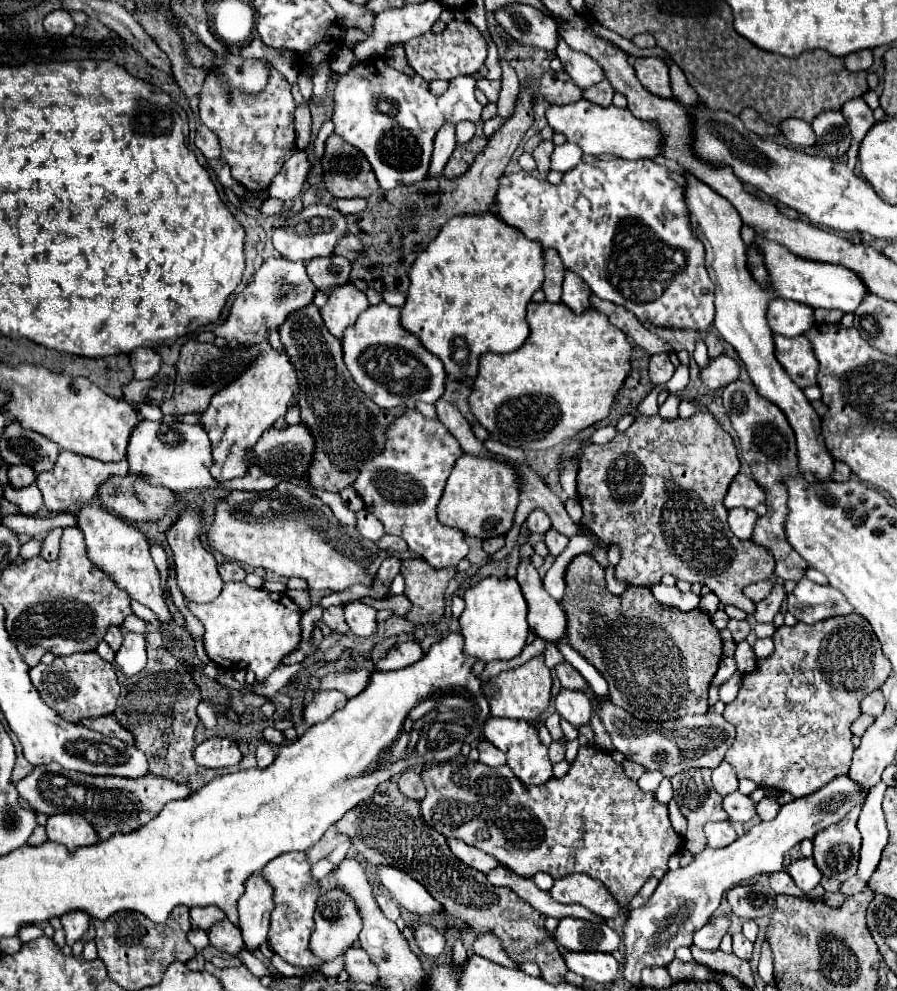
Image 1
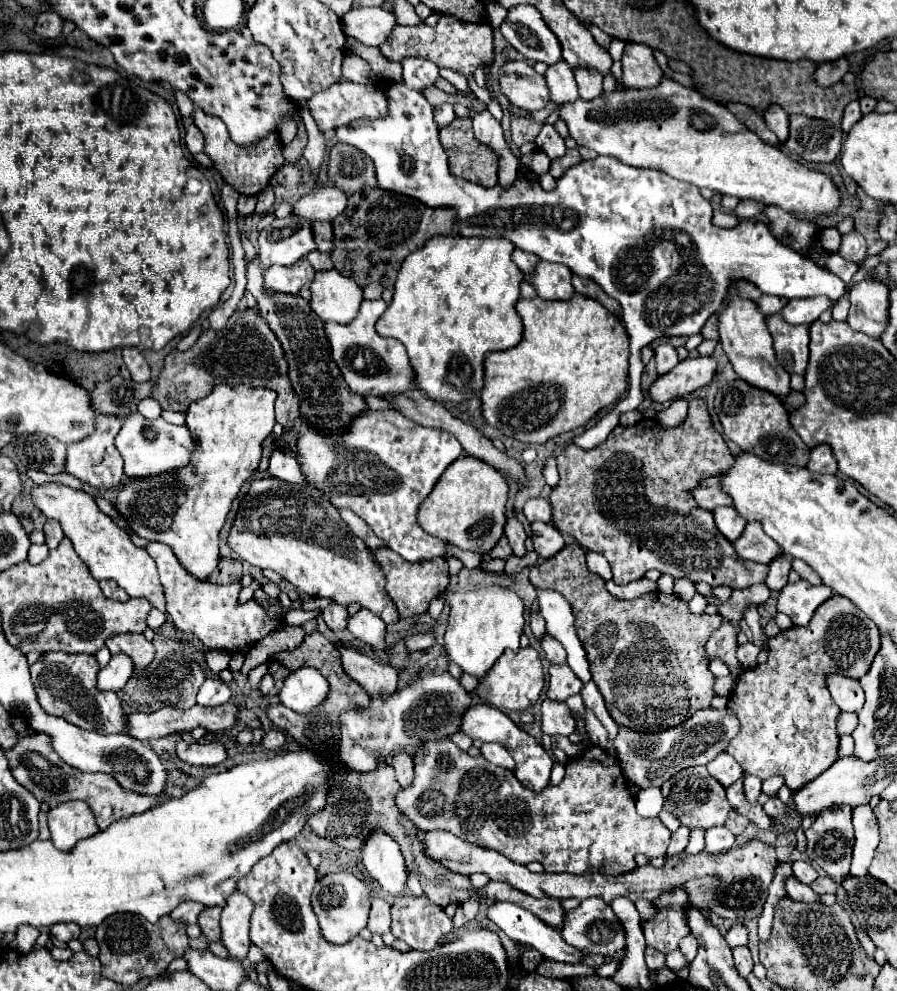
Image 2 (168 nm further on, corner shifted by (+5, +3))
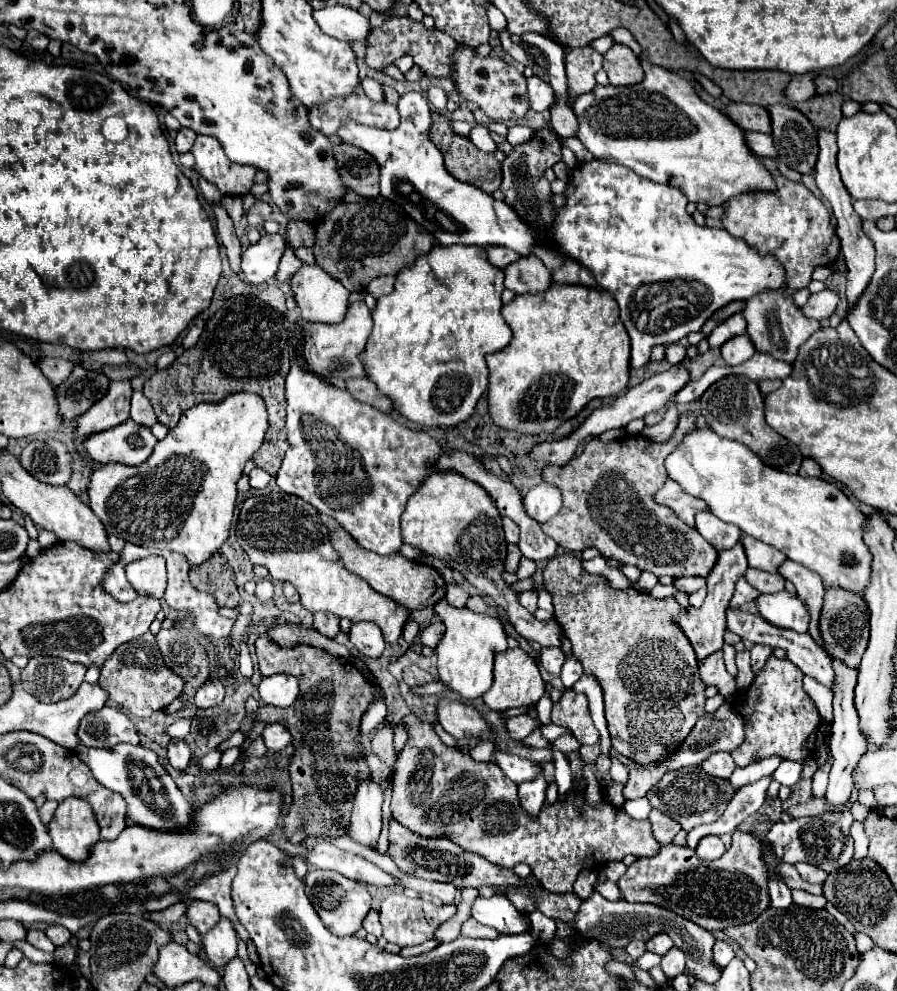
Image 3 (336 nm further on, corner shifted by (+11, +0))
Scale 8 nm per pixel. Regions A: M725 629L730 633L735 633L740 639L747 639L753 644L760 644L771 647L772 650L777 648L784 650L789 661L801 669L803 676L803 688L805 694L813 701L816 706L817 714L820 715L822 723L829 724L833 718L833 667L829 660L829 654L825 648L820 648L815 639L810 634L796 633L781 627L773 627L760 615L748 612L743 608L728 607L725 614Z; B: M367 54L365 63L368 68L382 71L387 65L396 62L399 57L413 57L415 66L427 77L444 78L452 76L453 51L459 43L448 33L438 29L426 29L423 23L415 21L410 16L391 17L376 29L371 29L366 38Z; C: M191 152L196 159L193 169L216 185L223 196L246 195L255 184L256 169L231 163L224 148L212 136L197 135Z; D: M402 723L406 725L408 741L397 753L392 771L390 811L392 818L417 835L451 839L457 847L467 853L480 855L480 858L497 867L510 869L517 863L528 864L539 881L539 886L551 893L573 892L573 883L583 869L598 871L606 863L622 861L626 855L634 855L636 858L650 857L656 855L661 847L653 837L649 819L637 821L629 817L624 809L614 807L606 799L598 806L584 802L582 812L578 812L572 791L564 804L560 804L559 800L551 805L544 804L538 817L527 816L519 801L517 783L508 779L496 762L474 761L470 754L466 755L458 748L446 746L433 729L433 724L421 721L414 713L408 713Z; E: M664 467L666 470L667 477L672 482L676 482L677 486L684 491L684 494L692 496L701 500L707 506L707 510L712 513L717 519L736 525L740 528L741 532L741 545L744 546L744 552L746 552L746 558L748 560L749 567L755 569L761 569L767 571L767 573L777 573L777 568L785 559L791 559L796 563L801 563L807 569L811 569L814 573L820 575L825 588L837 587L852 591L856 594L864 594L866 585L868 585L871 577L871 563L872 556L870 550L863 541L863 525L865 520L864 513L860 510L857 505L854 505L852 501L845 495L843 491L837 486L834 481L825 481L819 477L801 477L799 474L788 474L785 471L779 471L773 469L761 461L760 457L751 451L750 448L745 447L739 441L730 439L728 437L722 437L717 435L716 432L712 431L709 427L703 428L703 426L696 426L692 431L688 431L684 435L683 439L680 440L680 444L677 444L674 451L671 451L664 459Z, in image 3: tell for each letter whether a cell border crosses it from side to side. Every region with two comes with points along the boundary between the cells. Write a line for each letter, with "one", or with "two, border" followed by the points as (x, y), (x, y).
A: two, border (804, 675), (812, 676), (830, 688)
B: one
C: one
D: one
E: two, border (741, 534), (748, 534), (771, 544), (787, 558)

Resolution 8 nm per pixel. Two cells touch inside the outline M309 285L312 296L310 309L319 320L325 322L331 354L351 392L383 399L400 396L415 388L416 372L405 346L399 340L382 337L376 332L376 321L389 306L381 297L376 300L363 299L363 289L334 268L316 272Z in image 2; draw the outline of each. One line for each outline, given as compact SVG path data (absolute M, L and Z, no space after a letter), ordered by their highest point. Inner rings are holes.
M338 270L316 272L309 283L310 309L325 323L349 324L361 308L363 289Z
M381 297L376 300L363 299L358 314L349 324L325 323L324 326L331 354L343 380L350 391L359 396L396 397L414 389L416 385L416 372L402 342L392 337L382 337L376 332L376 321L388 306Z

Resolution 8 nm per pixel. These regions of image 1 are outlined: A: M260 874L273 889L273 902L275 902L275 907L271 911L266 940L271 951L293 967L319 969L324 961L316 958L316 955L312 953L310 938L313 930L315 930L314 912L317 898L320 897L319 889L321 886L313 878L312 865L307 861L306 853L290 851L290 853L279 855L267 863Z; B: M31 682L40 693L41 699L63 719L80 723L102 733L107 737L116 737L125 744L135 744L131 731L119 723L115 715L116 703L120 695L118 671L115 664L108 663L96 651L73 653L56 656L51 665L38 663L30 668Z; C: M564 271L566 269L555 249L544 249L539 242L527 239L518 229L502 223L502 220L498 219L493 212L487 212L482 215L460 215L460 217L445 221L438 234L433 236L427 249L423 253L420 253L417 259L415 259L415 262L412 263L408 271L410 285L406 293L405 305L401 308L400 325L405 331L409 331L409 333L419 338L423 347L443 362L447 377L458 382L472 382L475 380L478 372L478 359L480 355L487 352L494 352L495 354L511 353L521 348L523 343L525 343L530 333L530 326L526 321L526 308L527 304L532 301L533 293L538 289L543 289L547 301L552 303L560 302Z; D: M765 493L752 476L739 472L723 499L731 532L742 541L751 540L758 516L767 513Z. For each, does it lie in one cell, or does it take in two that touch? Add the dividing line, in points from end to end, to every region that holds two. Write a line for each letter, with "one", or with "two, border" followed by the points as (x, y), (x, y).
A: one
B: two, border (111, 714), (96, 718), (86, 718), (82, 722)
C: two, border (544, 249), (542, 252), (542, 288)
D: two, border (728, 510), (742, 506), (751, 509), (758, 515)

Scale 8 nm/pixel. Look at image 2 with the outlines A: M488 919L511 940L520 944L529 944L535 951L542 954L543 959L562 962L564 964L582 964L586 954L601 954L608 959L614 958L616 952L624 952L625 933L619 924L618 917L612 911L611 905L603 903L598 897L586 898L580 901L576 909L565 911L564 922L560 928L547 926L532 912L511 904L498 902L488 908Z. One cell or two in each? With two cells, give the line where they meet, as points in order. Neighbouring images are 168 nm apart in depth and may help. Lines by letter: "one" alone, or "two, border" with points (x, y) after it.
A: two, border (560, 928), (561, 937), (585, 954)

